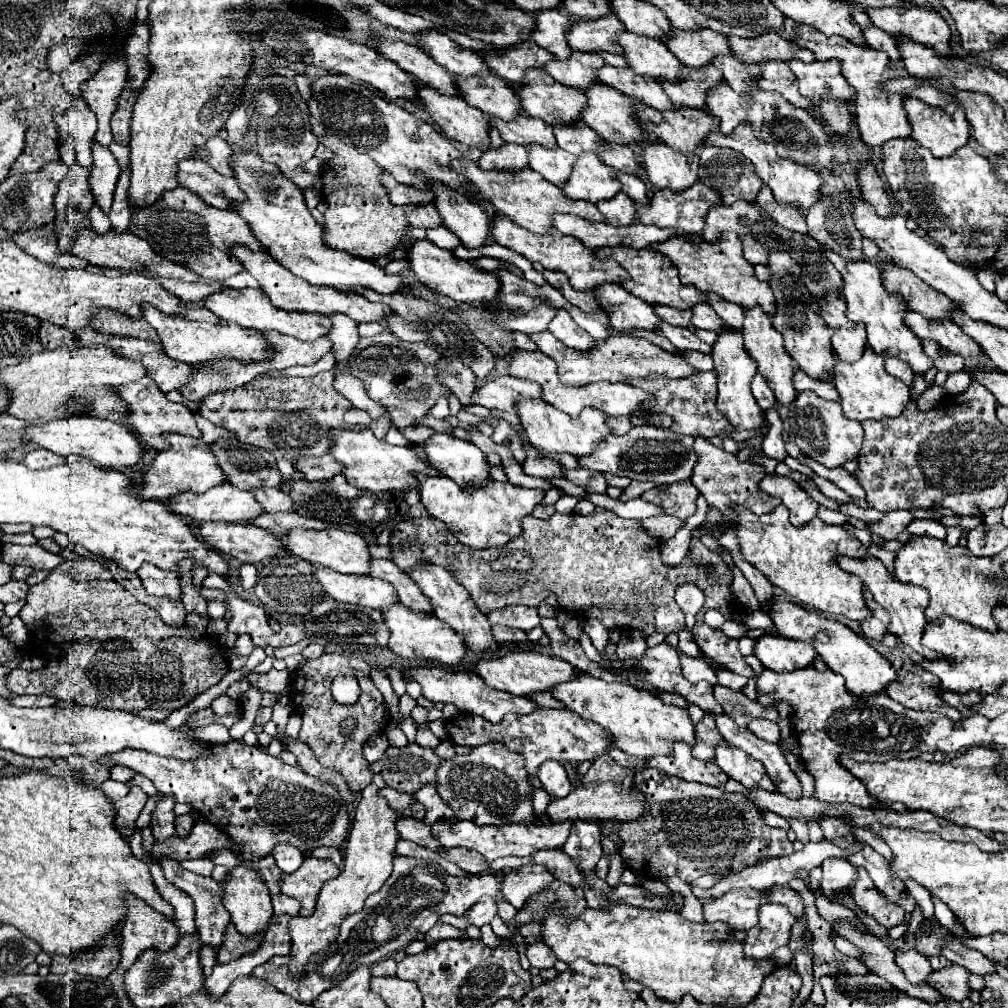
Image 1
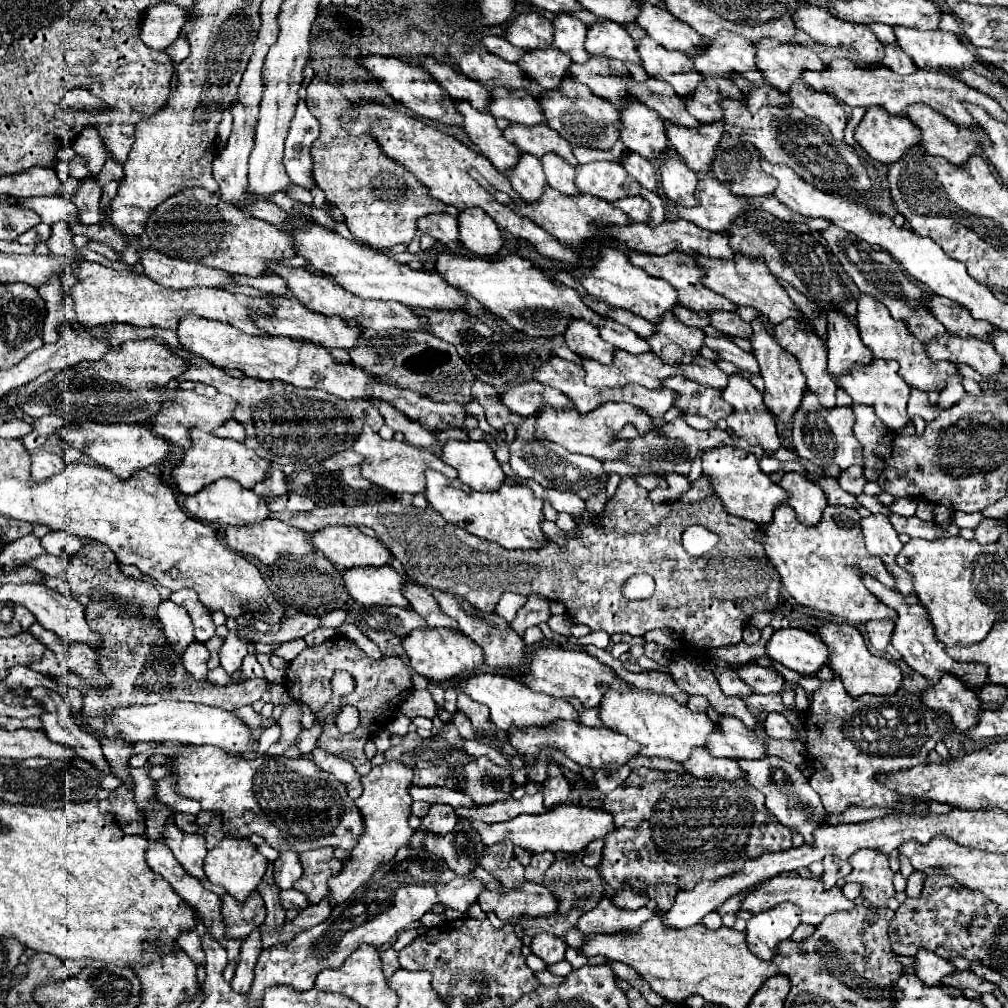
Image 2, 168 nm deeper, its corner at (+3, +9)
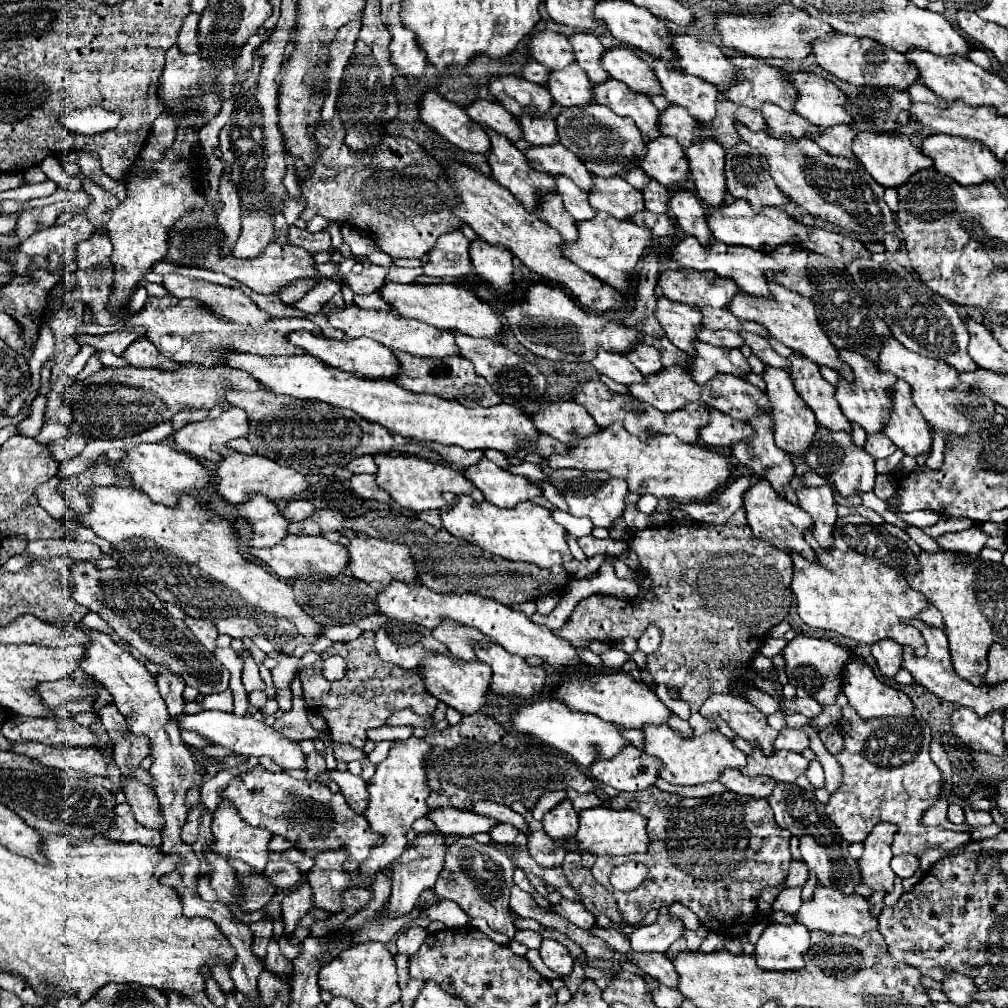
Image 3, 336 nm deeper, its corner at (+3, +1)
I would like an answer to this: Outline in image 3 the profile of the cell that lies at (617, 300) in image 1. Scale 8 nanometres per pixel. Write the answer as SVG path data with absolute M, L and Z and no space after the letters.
M695 343L697 357L693 357L693 367L687 369L695 383L703 385L709 379L713 379L717 373L745 377L751 373L749 361L743 357L739 349L727 349L727 347L713 347L707 343Z

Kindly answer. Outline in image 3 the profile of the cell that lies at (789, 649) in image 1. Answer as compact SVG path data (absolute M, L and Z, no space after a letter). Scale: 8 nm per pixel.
M799 635L787 643L783 657L787 661L785 673L789 677L789 683L799 689L797 691L799 697L811 697L821 705L833 705L835 703L837 695L841 693L841 685L843 685L843 679L841 679L843 669L851 657L851 653L845 647L835 645L833 641L827 641L827 639L815 639L815 637Z

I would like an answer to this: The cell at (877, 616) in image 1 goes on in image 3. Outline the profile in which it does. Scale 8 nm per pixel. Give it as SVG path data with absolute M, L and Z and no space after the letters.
M883 639L879 643L871 645L873 649L873 657L877 659L879 671L885 679L893 679L903 667L903 651L899 647L899 643L891 643L891 639Z

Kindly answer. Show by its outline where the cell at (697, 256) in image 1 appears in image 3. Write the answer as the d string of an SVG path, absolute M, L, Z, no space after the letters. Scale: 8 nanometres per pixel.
M769 283L771 289L771 297L749 297L747 293L739 293L733 301L731 301L731 313L735 317L739 317L741 321L755 321L761 323L763 327L769 329L769 333L785 343L787 347L791 347L793 351L799 351L801 355L805 355L807 359L811 359L817 365L825 365L835 369L843 379L851 379L851 371L847 371L847 365L839 359L839 351L833 347L833 343L829 341L829 337L825 335L825 331L821 329L817 315L815 315L815 305L811 299L793 293L777 283Z

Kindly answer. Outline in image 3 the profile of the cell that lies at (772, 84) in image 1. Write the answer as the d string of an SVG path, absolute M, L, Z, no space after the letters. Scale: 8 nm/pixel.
M829 127L827 131L823 131L821 135L821 141L819 147L827 153L827 155L833 155L833 157L845 157L845 159L851 159L851 161L857 161L857 157L853 155L851 151L851 143L855 139L857 131L853 127Z

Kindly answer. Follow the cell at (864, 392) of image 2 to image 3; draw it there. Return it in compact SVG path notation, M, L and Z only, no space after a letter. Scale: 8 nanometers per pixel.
M901 379L897 381L893 403L895 407L885 427L885 435L909 457L929 455L933 445L931 429L911 399L911 387Z

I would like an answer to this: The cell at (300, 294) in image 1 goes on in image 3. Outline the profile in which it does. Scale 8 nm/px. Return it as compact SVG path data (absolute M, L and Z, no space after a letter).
M357 305L345 307L343 311L333 311L329 315L329 323L335 329L341 329L347 333L349 339L357 339L357 337L369 337L379 341L381 345L395 349L395 351L403 351L415 357L427 357L427 359L443 359L443 357L451 357L451 355L461 355L459 347L455 343L455 335L451 331L439 331L437 327L431 327L423 321L417 319L405 319L395 311L365 311L359 309Z

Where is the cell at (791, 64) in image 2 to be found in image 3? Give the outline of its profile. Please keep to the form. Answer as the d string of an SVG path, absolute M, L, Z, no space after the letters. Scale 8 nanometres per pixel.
M791 73L791 83L799 91L795 103L797 113L805 117L811 125L833 127L833 125L853 125L855 117L847 109L847 97L837 85L817 77L815 73Z

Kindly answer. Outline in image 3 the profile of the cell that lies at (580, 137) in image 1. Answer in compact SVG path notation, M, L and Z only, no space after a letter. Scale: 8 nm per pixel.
M631 169L629 173L627 173L627 177L625 177L635 189L639 189L639 191L643 191L645 189L645 185L649 183L649 177L641 171L641 169Z

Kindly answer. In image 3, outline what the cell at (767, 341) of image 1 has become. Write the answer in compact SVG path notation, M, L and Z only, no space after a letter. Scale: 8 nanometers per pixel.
M767 367L763 381L767 383L767 397L773 405L773 421L775 421L775 445L783 451L787 451L793 457L801 457L805 459L805 455L809 453L811 445L813 445L813 435L819 429L819 425L815 423L815 415L811 415L811 409L807 409L807 405L803 403L803 399L799 399L799 393L793 387L791 377L787 375L787 371L783 369L775 369L775 367Z

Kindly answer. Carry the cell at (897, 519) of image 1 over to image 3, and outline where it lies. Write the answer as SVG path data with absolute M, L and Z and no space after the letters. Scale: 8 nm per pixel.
M971 527L961 533L945 533L937 541L941 547L953 549L953 551L965 551L969 555L979 555L979 551L985 547L989 535L981 531L981 527Z

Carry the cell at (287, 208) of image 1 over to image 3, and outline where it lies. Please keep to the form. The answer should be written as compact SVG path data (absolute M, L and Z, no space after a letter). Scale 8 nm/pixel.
M387 283L387 285L381 285L379 295L385 297L385 301L403 317L419 319L443 331L457 331L457 333L471 335L471 337L485 337L485 339L501 341L503 323L499 321L493 307L487 301L479 299L471 289L451 285L451 283L439 283L439 285Z

